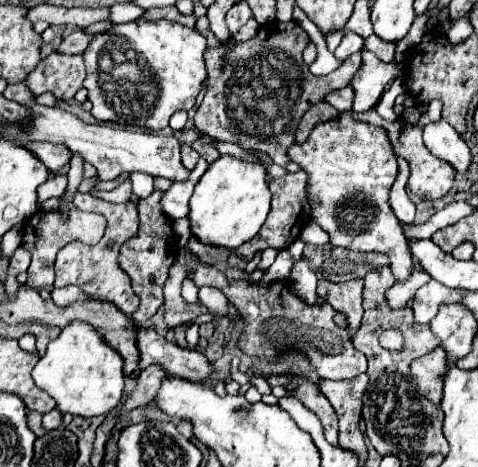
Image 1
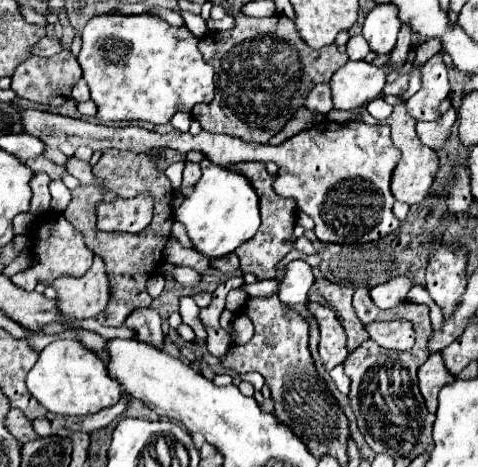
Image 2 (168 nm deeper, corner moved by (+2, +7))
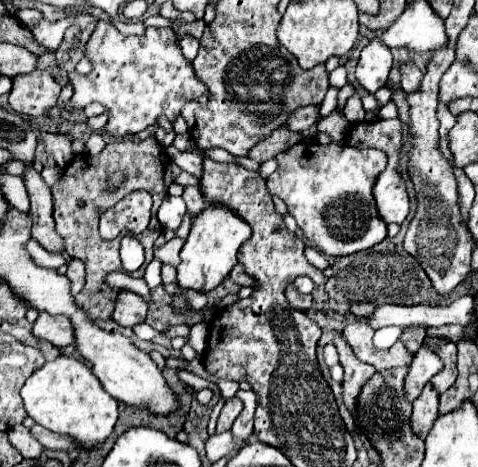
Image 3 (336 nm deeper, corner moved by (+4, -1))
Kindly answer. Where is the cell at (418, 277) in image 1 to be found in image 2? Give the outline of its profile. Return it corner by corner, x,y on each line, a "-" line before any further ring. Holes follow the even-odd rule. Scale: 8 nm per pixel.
398,276
386,284
374,286
370,290
370,296
378,308
394,308
396,304
406,300
408,290
410,290
410,280
406,276

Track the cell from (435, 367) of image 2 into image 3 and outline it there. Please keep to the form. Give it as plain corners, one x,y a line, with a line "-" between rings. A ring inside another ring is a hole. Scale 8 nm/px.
426,384
426,388
422,388
418,400
414,400
414,412
412,412
412,430
424,438
430,428
432,428
432,422
438,418
438,392
432,384

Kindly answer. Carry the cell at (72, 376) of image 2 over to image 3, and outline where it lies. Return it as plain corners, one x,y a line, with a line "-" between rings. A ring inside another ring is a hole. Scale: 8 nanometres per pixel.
60,354
58,358
46,362
26,380
20,394
28,416
34,418
36,424
52,432
74,436
84,448
92,448
94,444
104,442
112,434
118,418
118,402
104,392
92,370
82,360
72,356

